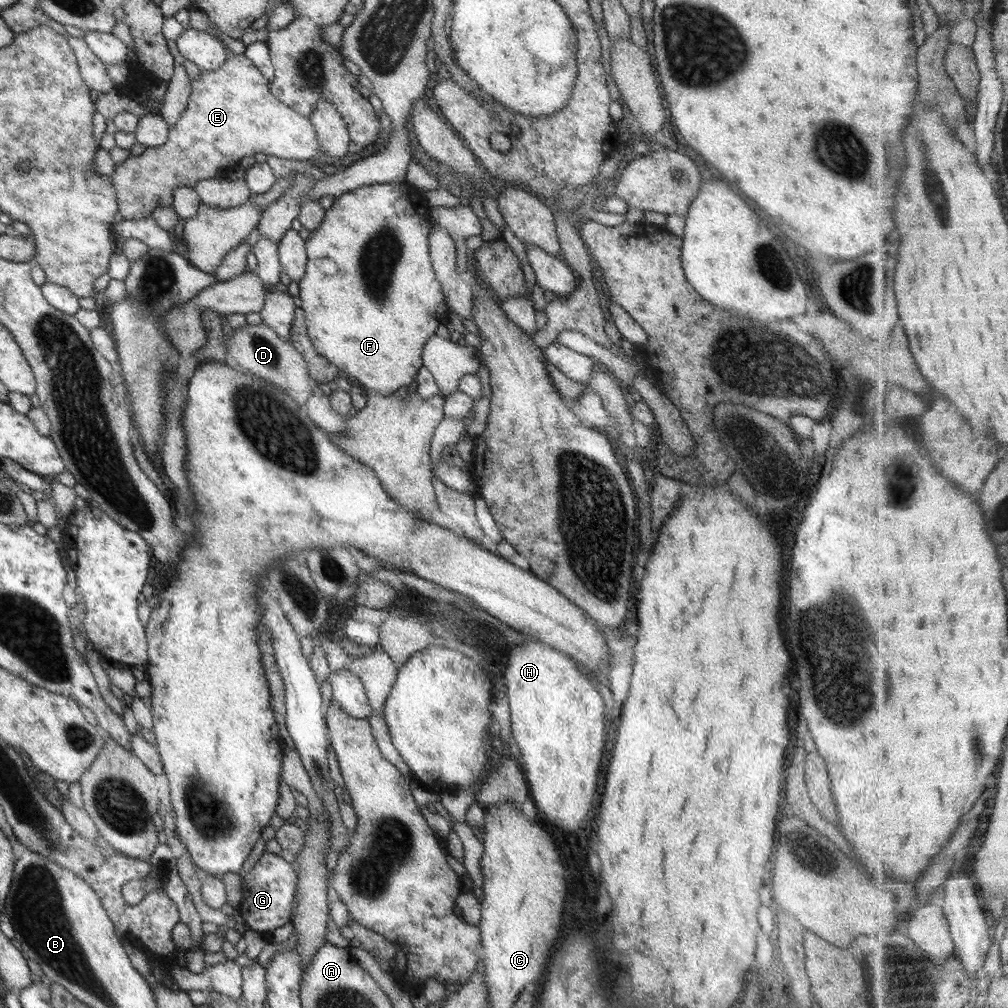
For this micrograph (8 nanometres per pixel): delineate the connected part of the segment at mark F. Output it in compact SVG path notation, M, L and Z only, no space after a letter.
M381 183L363 185L334 198L332 205L324 211L323 220L317 226L317 230L313 230L304 241L307 262L304 266L303 278L298 283L301 300L299 308L304 312L307 336L314 350L325 361L337 367L349 381L353 380L363 390L372 390L383 396L391 395L397 388L408 386L412 380L415 380L417 369L422 366L423 345L434 335L441 324L440 318L443 318L448 310L446 300L436 282L428 254L428 236L432 226L427 216L427 202L422 194L417 196L416 202L409 196L415 196L415 190L411 186L403 186L400 183Z

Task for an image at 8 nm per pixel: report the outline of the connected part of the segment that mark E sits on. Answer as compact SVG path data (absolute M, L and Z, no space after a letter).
M231 53L217 70L201 71L190 83L187 106L177 122L173 123L173 127L168 129L167 140L161 146L145 147L140 155L130 154L123 163L114 166L113 174L109 176L116 192L118 212L124 220L147 218L155 208L169 207L174 188L192 187L197 180L213 179L215 173L234 165L241 157L252 156L255 152L285 160L308 161L322 153L315 129L308 117L301 116L273 98L268 91L268 80L242 54Z

